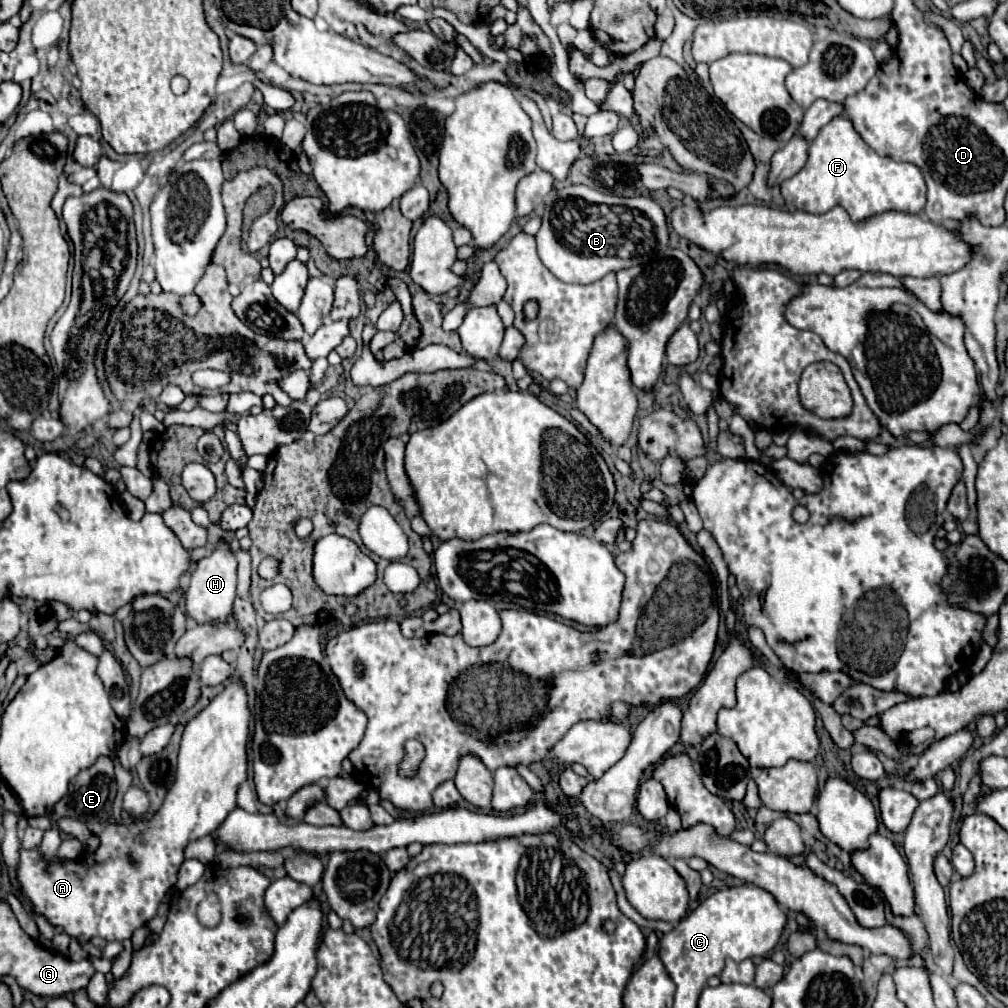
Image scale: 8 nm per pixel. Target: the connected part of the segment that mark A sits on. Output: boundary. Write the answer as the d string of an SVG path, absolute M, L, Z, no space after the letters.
M232 683L188 721L178 751L174 783L152 817L130 825L106 825L98 835L98 849L74 861L46 861L38 849L20 849L16 879L22 895L34 905L34 913L46 917L50 925L62 927L80 943L92 937L124 941L138 927L148 925L166 891L176 885L186 845L214 833L228 813L236 809L236 793L246 781L248 769L248 725L250 711L244 685Z

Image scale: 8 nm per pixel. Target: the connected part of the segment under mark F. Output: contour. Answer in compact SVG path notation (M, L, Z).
M834 117L826 127L820 129L816 139L808 147L808 161L806 165L788 181L780 185L780 193L786 201L786 205L792 205L806 213L826 213L834 205L842 205L856 221L862 221L864 217L872 217L872 213L884 213L884 209L904 209L904 213L920 213L924 209L926 201L926 189L924 189L924 177L920 169L912 163L898 163L890 157L876 155L862 137L854 131L852 123L846 117Z

